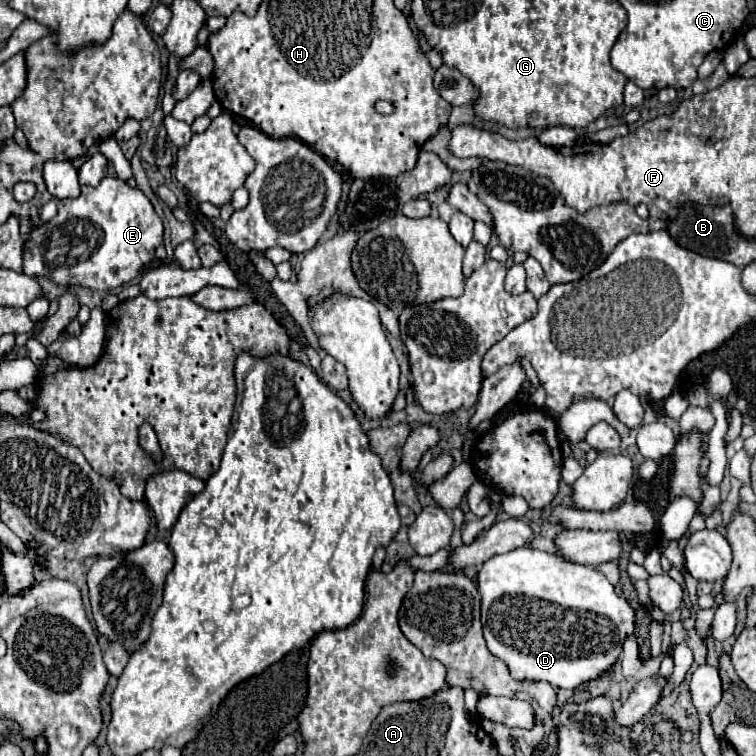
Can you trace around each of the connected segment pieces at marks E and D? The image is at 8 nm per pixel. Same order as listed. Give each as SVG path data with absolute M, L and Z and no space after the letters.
M105 177L97 187L81 185L81 195L79 195L79 197L69 197L69 199L65 199L65 201L59 199L59 201L57 201L57 207L59 207L59 213L57 213L51 221L37 225L37 227L31 231L31 235L29 235L29 239L27 239L25 247L23 247L23 273L25 273L25 275L49 277L53 283L65 285L65 287L77 287L77 285L79 285L79 287L87 287L87 289L95 289L95 291L111 291L111 289L115 289L115 287L121 287L121 285L133 281L147 265L151 265L151 263L155 261L155 249L163 243L163 221L161 221L161 217L155 213L151 201L145 197L145 193L143 193L141 189L137 189L137 187L133 189L133 187L129 187L125 181L121 181L121 179L117 179L117 177Z
M517 547L509 553L495 555L489 561L485 561L483 569L477 575L477 587L479 587L479 593L481 593L481 623L483 623L483 635L485 635L485 641L487 641L487 649L495 657L505 661L505 665L513 673L513 679L517 679L517 681L547 681L547 683L551 683L553 687L559 687L559 689L575 689L575 687L579 687L579 685L583 685L591 679L605 675L607 671L611 671L615 667L615 661L617 661L621 649L623 649L623 639L633 635L633 629L635 629L635 609L627 603L625 597L617 595L615 587L609 583L609 579L601 571L595 571L587 565L563 561L557 555L537 551L537 549L531 549L531 547Z

